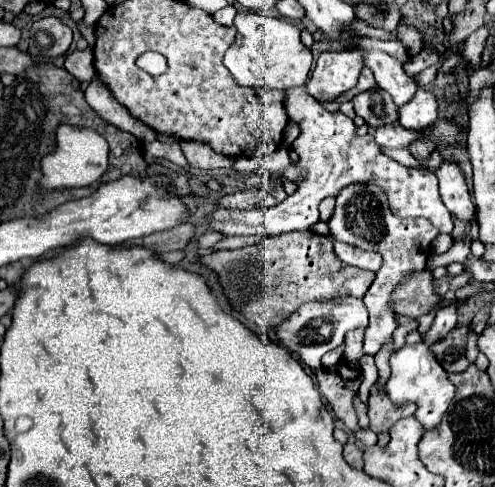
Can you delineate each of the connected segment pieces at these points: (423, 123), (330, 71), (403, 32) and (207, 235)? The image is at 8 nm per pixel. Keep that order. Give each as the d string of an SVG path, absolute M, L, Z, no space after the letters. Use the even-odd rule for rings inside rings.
M418 89L408 105L400 107L400 125L420 131L438 119L438 99L428 89Z
M324 51L318 57L316 69L306 85L306 91L318 103L334 103L342 93L358 83L364 63L360 53L354 51Z
M400 23L400 25L398 25L398 37L400 37L400 41L406 45L408 55L414 57L414 55L418 55L418 53L422 51L422 39L424 39L422 31L418 31L418 29L410 27L410 25Z
M205 232L198 238L198 247L202 250L210 249L218 241L224 238L225 235L219 232Z

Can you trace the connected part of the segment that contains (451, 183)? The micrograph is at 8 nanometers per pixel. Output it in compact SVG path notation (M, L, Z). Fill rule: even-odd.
M444 161L442 167L436 171L436 177L440 181L440 197L448 211L460 221L476 221L476 207L470 199L462 171L454 163Z

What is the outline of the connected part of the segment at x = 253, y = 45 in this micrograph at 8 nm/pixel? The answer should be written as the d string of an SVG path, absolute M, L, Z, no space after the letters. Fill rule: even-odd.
M248 11L236 15L234 27L238 29L238 35L224 55L224 65L238 85L254 89L270 87L282 91L306 85L312 67L312 53L306 45L302 45L300 29L294 23Z

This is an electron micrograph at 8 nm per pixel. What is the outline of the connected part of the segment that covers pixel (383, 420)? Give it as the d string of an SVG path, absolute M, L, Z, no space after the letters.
M372 387L370 399L368 399L368 417L370 417L370 429L374 433L388 433L390 427L404 417L404 413L414 413L416 405L394 405L384 391Z

